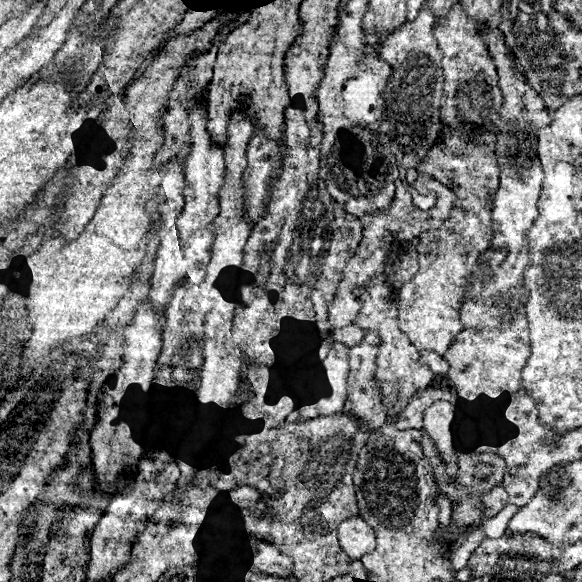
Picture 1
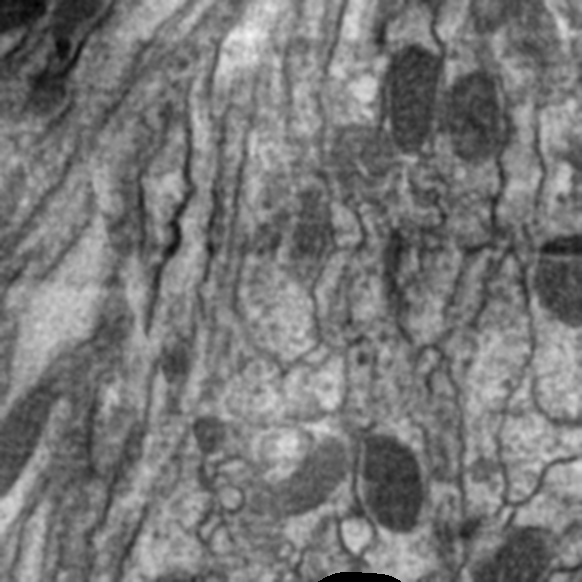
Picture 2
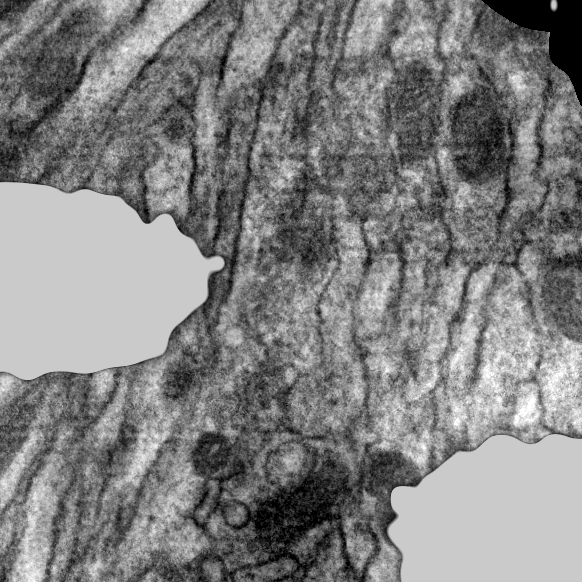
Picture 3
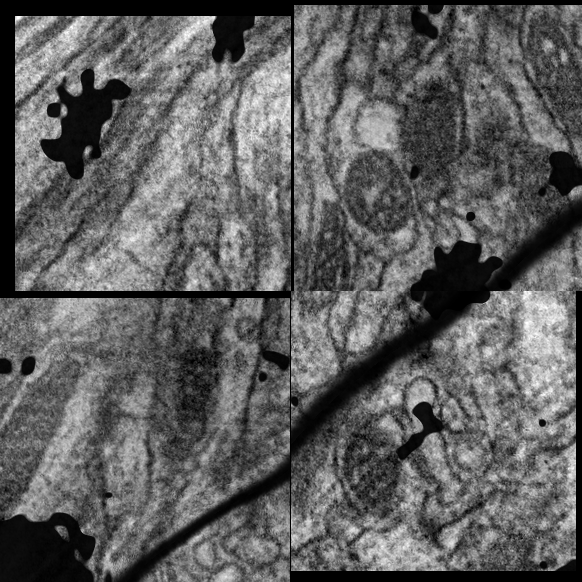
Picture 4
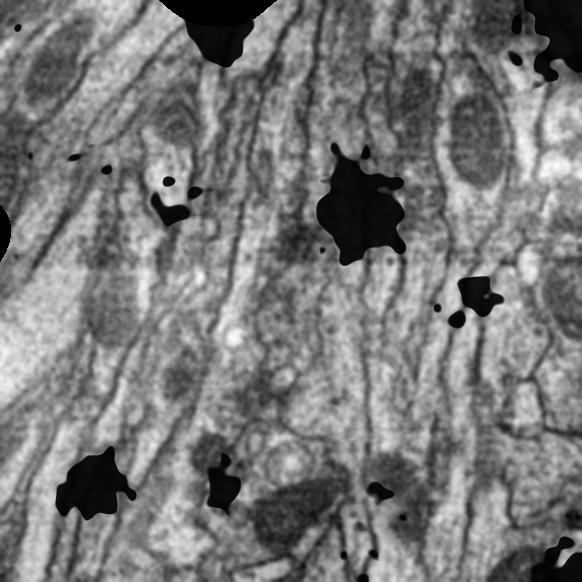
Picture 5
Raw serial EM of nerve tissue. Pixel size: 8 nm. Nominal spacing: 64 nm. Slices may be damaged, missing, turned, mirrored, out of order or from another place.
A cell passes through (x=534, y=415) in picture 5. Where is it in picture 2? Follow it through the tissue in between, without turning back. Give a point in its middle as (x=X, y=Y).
(x=524, y=392)

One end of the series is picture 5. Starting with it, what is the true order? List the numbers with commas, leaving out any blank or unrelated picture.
5, 3, 2, 1, 4

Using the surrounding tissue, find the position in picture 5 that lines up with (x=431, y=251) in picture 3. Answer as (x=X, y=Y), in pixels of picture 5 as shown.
(x=431, y=251)

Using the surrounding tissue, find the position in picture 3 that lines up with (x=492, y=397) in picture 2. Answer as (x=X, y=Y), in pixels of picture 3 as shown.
(x=497, y=413)

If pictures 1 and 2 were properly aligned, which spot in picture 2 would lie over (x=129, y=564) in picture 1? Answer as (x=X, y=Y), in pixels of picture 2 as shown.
(x=128, y=567)

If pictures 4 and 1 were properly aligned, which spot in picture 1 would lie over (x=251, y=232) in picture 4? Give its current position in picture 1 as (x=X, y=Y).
(x=217, y=187)

